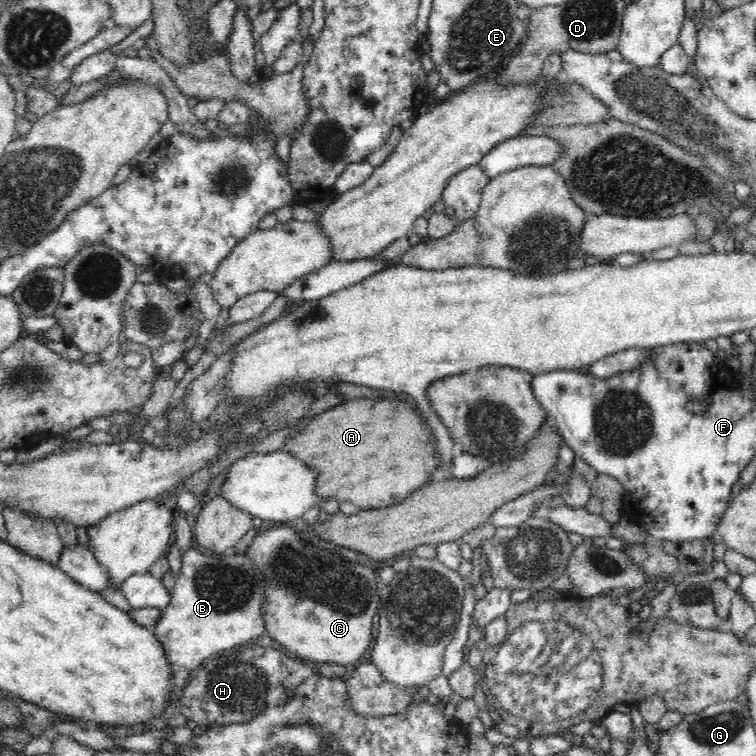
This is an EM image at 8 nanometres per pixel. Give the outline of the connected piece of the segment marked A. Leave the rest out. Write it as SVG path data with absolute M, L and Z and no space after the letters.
M362 397L342 401L311 417L302 428L286 438L279 450L290 453L306 467L316 471L314 495L318 495L318 499L352 502L362 511L398 504L416 488L439 477L440 459L430 427L416 410L397 399Z

